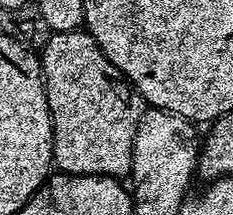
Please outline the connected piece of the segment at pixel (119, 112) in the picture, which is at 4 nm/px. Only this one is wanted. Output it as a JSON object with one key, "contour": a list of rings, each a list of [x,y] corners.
{"contour":[[[85,29],[51,33],[40,51],[50,123],[54,126],[53,165],[63,174],[121,179],[129,175],[132,144],[144,113],[142,98],[100,52]]]}

